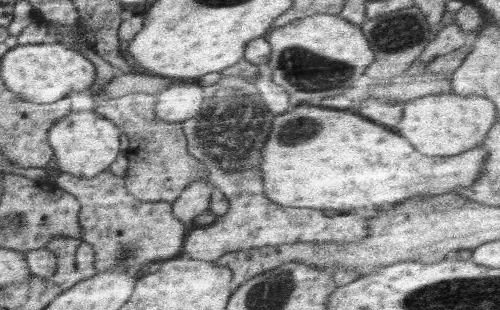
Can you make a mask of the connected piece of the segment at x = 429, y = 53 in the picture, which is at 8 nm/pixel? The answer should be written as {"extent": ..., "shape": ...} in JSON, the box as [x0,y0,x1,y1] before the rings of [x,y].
{"extent":[419,24,471,65],"shape":[[[450,24],[428,41],[419,59],[422,61],[422,64],[425,65],[428,62],[434,61],[437,57],[460,49],[460,47],[470,40],[471,35],[461,27],[458,27],[456,24]]]}

